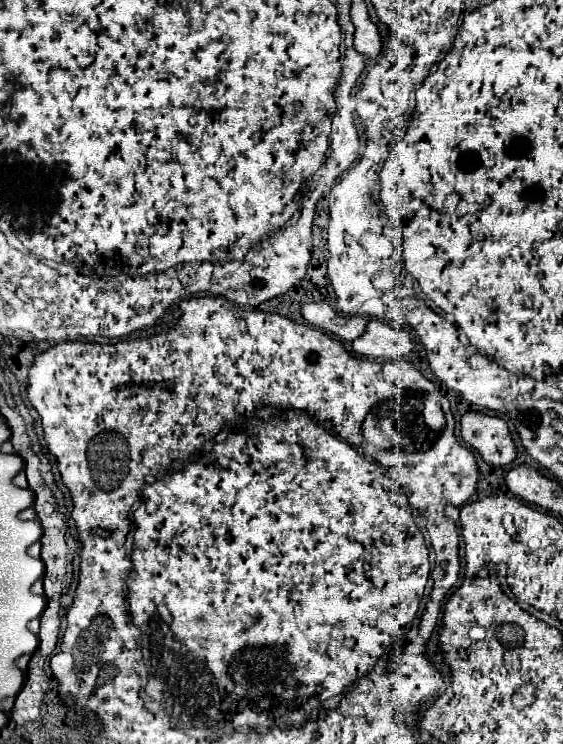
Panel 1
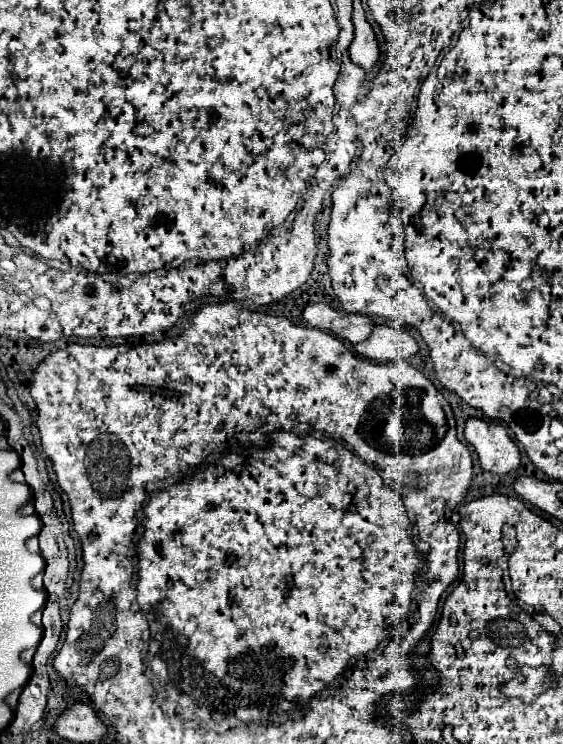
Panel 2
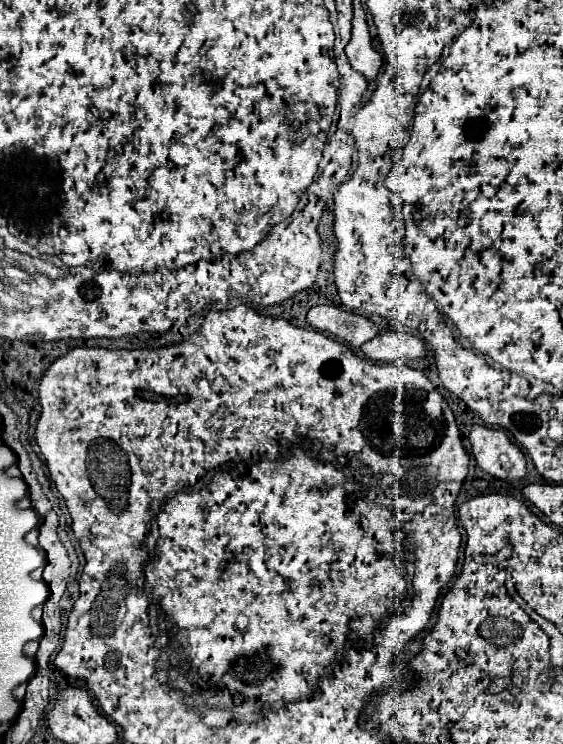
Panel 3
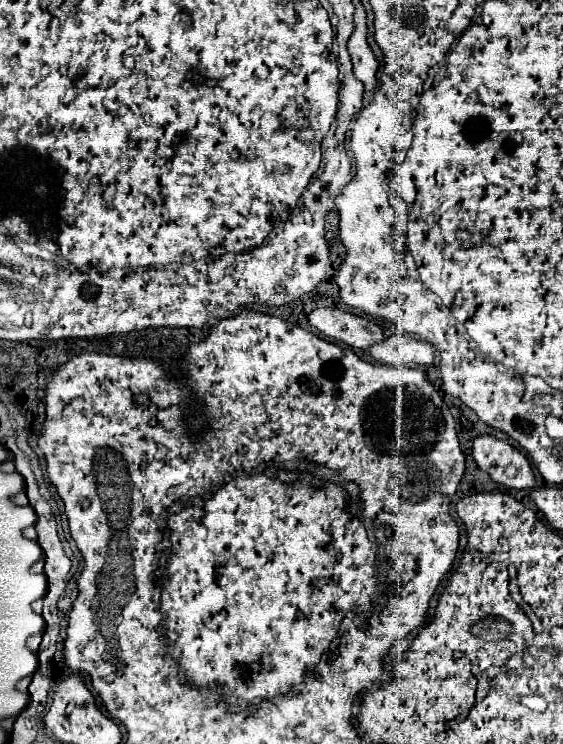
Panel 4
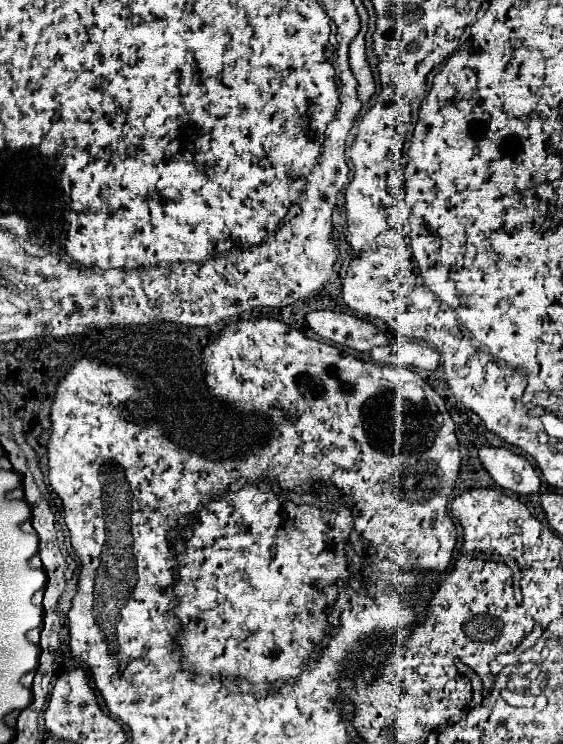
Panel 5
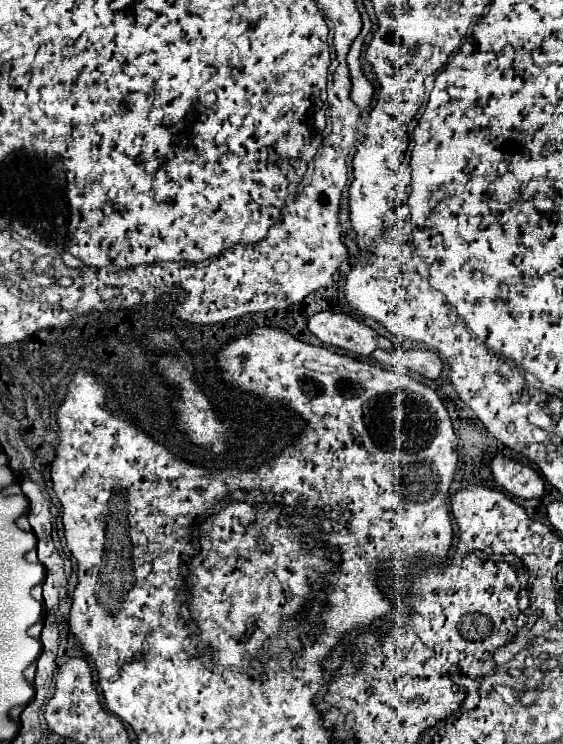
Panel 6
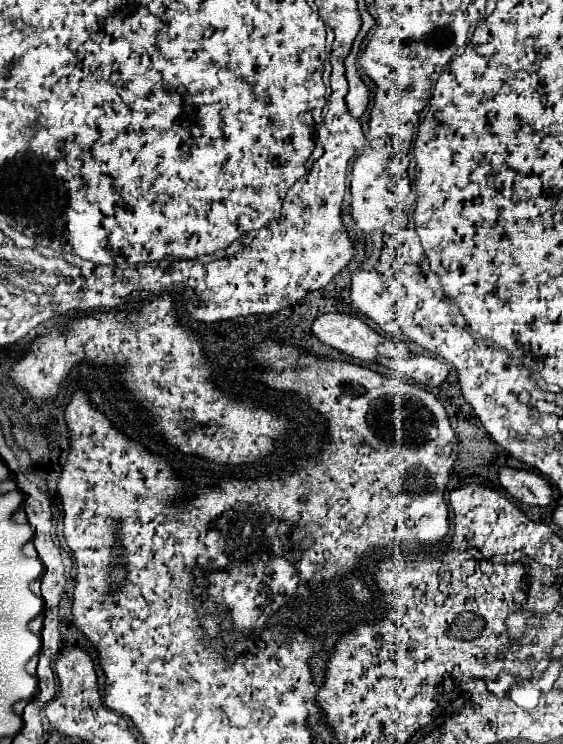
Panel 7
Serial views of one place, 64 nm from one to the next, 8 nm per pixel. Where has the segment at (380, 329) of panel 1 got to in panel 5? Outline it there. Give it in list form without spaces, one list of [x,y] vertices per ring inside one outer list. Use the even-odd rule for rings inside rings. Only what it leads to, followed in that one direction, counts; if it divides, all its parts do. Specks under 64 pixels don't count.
[[[394,340],[388,346],[372,348],[370,356],[378,364],[386,366],[414,366],[422,370],[436,370],[438,366],[438,352],[422,342],[410,340]]]

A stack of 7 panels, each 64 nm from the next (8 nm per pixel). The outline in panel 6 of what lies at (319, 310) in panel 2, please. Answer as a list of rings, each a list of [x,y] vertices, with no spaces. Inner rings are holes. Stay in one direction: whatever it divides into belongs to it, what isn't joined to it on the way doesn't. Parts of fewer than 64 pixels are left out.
[[[318,312],[308,318],[308,330],[324,344],[344,348],[358,356],[370,356],[376,348],[392,350],[392,342],[364,322],[336,312]]]

